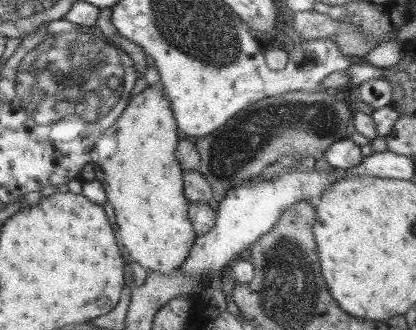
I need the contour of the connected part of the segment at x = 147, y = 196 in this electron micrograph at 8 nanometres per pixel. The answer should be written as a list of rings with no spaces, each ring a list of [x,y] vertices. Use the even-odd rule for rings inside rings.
[[[149,85],[139,95],[134,96],[123,117],[99,140],[91,163],[95,167],[96,180],[104,184],[113,207],[118,211],[118,225],[122,243],[130,249],[133,260],[148,270],[169,274],[183,267],[184,260],[191,255],[194,247],[194,231],[190,220],[190,199],[183,189],[183,171],[177,157],[175,113],[171,102],[159,85]]]

